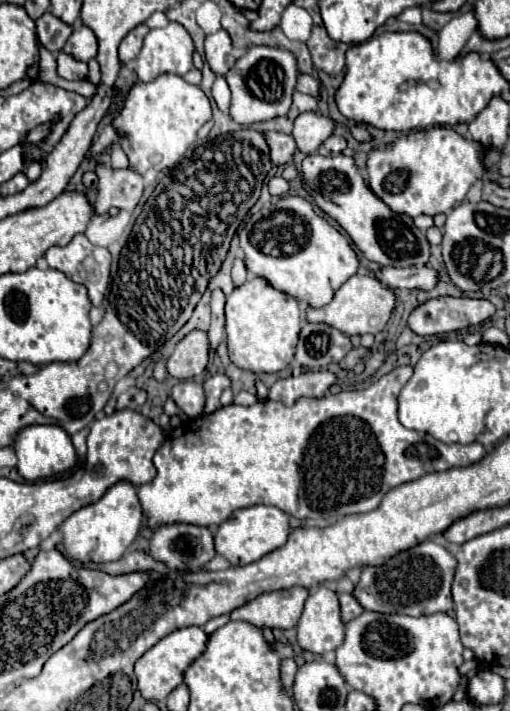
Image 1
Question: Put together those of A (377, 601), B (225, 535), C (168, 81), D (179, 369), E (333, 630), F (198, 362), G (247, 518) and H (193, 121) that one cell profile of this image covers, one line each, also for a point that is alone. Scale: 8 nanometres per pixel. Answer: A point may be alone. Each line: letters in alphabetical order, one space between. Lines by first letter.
A
B G
C H
D F
E

